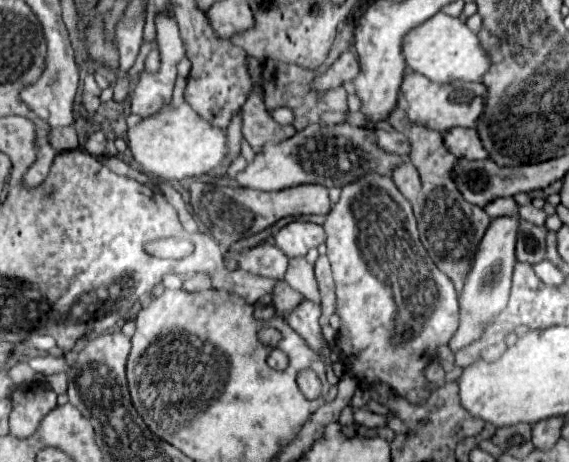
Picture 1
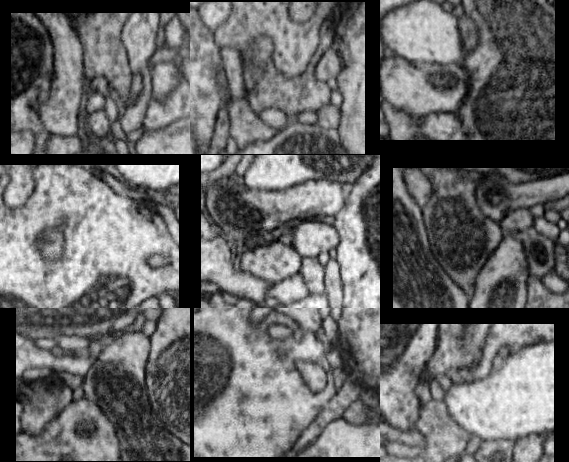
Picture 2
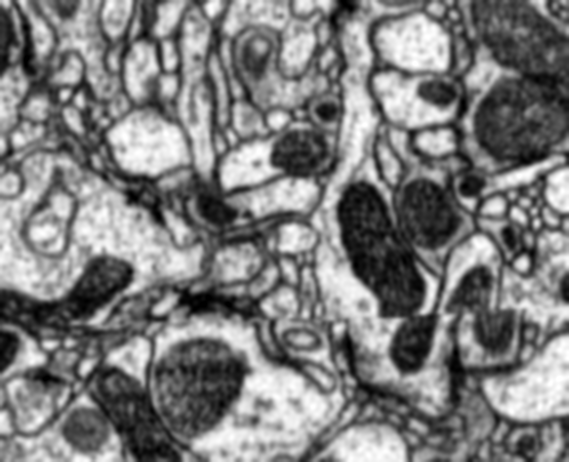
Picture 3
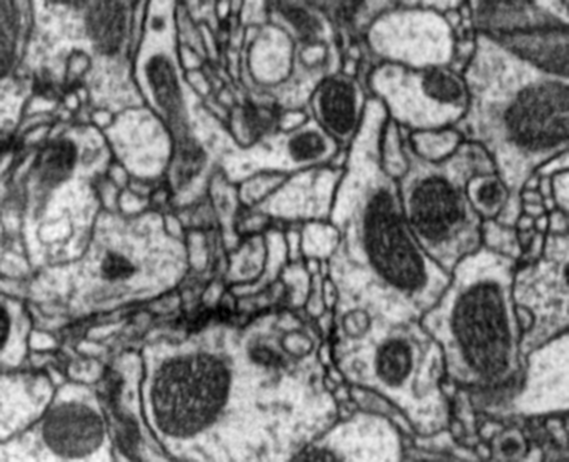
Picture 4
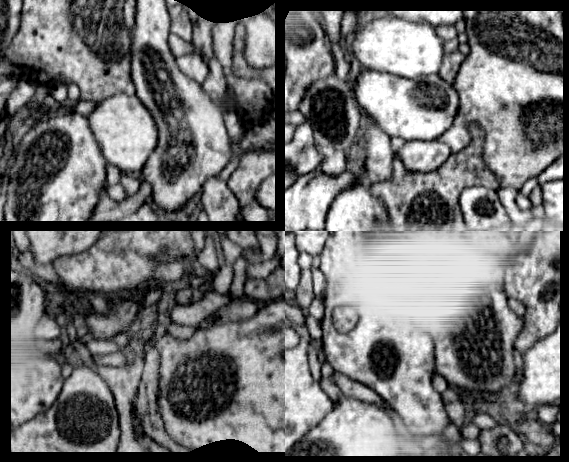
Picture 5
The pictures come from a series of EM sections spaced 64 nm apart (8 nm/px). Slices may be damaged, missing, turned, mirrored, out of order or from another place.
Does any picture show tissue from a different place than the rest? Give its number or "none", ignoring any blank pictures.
none

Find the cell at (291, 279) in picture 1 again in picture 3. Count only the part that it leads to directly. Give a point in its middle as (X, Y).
(289, 270)

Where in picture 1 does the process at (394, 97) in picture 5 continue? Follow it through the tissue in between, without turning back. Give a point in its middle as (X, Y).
(443, 106)

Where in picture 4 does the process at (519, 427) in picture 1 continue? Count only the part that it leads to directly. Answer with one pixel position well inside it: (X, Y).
(509, 447)

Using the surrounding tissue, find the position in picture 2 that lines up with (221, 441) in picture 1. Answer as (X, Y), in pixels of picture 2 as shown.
(224, 435)

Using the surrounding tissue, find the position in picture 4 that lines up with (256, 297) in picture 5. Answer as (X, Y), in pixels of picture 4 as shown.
(246, 308)

